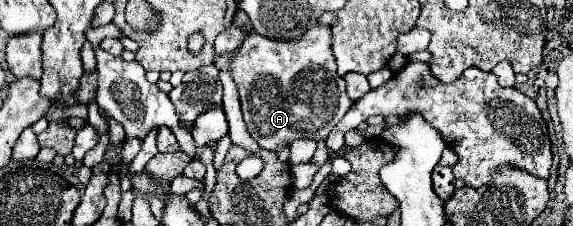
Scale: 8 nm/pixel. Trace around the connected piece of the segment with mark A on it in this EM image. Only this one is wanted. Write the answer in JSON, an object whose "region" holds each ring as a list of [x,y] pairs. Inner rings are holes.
{"region":[[[321,23],[291,41],[275,41],[251,33],[237,51],[215,57],[215,67],[231,73],[239,89],[247,129],[267,151],[281,151],[295,139],[327,139],[329,131],[343,119],[353,103],[345,93],[345,81],[335,69],[331,27]],[[305,91],[309,91],[307,101],[303,101]]]}

